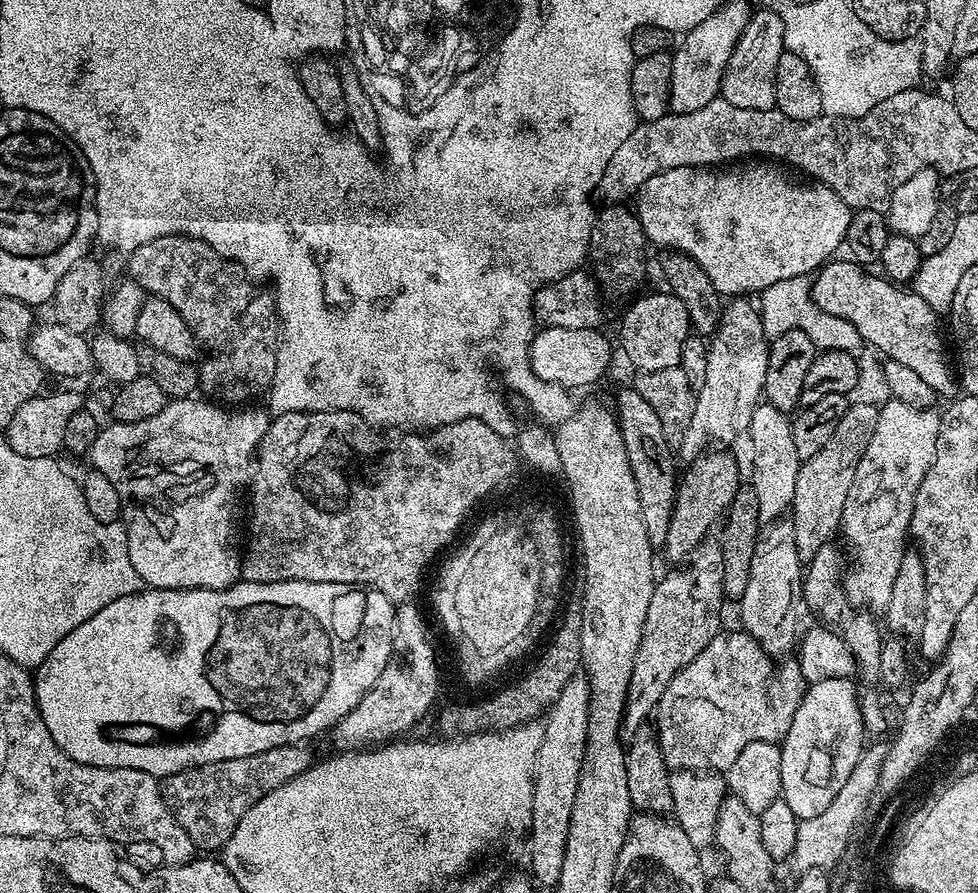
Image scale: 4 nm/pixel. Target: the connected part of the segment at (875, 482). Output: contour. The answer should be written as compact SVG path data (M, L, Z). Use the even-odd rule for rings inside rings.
M894 399L887 403L880 408L874 434L858 462L839 529L848 543L853 564L848 577L843 577L842 592L848 595L850 603L873 608L878 614L885 611L898 566L902 566L918 486L922 486L922 478L930 470L940 425L940 416L935 411L911 408Z

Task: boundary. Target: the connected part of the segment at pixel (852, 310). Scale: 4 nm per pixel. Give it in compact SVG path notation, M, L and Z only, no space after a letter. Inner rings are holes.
M832 260L824 266L813 279L812 300L823 312L830 316L841 317L846 321L850 321L855 329L862 334L865 343L878 351L882 352L882 356L887 359L894 360L902 366L907 366L914 374L921 378L922 382L926 382L931 389L936 390L937 395L941 397L951 397L954 390L957 391L958 382L955 378L946 360L946 350L944 342L940 334L940 326L938 320L939 315L922 301L920 295L911 290L900 290L895 283L884 279L876 278L868 274L864 274L865 269L852 260Z

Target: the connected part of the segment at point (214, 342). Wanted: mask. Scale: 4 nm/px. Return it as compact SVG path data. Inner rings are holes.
M167 236L146 242L138 250L127 253L127 279L138 282L142 290L158 300L168 300L190 326L201 345L208 347L208 357L198 364L198 388L205 397L224 406L244 406L265 395L276 377L276 347L280 345L276 301L271 291L263 292L225 256L220 256L208 244L189 236Z

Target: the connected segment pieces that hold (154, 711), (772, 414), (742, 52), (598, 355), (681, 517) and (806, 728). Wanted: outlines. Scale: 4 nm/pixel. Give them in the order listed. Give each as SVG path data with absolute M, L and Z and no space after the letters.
M287 580L286 582L270 582L269 584L237 582L231 584L229 588L145 587L143 590L130 594L126 598L118 598L118 602L110 602L110 606L104 606L102 610L98 610L98 614L94 614L94 618L88 618L86 622L82 622L82 626L78 626L72 630L58 646L54 646L54 650L44 659L44 663L39 665L38 671L34 676L36 704L40 707L42 718L50 730L50 734L56 739L58 747L67 756L83 764L93 764L94 766L102 766L103 768L133 768L134 770L142 770L146 774L157 778L167 778L187 768L197 768L210 762L222 762L230 758L246 758L250 754L262 754L266 750L277 748L278 746L308 742L311 736L316 736L319 732L325 731L324 733L327 733L336 727L338 721L346 718L346 714L350 714L350 710L354 710L354 706L358 706L358 702L362 702L364 695L389 671L388 663L392 660L392 643L395 645L398 640L398 633L396 631L397 611L397 605L390 598L386 598L386 594L382 594L378 590L366 588L358 584L339 584L338 582Z
M767 402L756 405L747 435L752 436L752 480L750 486L758 494L758 518L761 525L771 526L791 509L794 482L798 482L801 460L795 453L792 423L787 415Z
M757 11L748 21L748 28L738 42L728 68L724 72L722 98L746 110L775 108L776 71L779 59L785 51L783 15L779 11L777 13Z
M543 327L537 331L532 340L532 369L540 378L557 384L569 390L584 388L587 384L596 384L608 372L612 364L612 344L603 336L600 328L583 328L582 330L570 330L569 328Z
M705 450L683 469L676 489L676 501L670 522L668 538L663 551L668 552L669 561L684 562L691 552L709 535L712 527L728 511L736 491L742 486L740 464L728 450Z
M849 679L818 682L807 689L798 706L794 722L780 747L782 758L782 803L794 810L797 821L822 814L842 790L854 766L858 766L866 747L860 696Z

